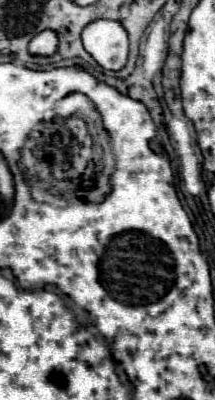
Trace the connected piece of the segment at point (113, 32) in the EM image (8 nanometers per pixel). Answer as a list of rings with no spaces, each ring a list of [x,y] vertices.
[[[98,19],[82,31],[84,49],[104,67],[120,71],[128,59],[128,35],[120,23]]]

